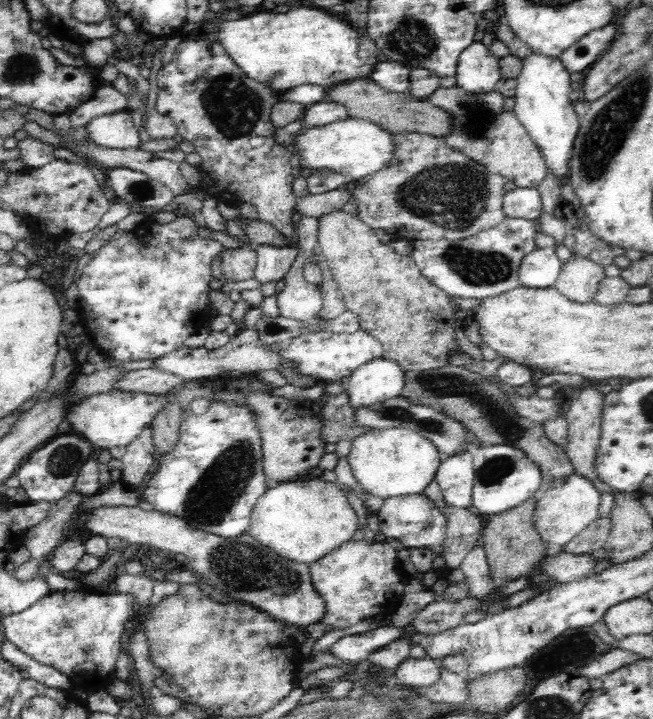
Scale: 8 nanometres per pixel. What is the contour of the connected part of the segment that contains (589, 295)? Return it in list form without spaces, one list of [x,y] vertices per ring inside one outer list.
[[[576,255],[563,264],[559,277],[554,284],[558,292],[573,301],[594,301],[598,286],[604,278],[604,267]]]

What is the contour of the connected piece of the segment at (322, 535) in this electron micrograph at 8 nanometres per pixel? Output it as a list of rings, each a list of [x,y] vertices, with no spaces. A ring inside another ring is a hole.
[[[321,477],[304,481],[282,481],[276,487],[266,489],[253,508],[247,533],[286,559],[310,564],[320,560],[344,542],[352,540],[358,524],[356,510],[346,499],[344,491],[338,488],[335,482],[328,482],[325,477]]]

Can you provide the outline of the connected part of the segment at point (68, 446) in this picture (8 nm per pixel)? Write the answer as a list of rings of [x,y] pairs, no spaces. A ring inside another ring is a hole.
[[[64,434],[53,438],[40,449],[32,452],[15,474],[29,502],[41,500],[44,503],[55,503],[65,494],[72,492],[80,466],[90,456],[93,456],[93,446],[87,439]]]

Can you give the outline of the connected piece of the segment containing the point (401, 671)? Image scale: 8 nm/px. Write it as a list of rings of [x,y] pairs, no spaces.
[[[408,657],[394,669],[393,676],[402,684],[430,686],[440,678],[441,668],[437,659]]]

